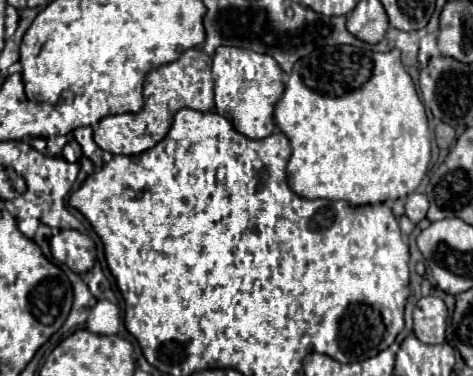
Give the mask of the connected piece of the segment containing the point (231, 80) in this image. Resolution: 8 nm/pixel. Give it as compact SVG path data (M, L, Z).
M219 47L213 57L213 81L215 81L215 111L223 115L239 133L249 139L263 139L275 131L273 109L283 95L283 71L271 55L259 55L241 47Z

